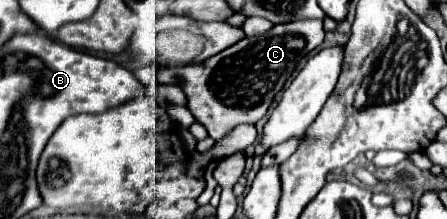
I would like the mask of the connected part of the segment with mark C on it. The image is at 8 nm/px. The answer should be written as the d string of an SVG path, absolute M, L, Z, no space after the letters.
M301 19L275 25L269 33L245 37L203 63L159 69L157 81L179 85L187 95L187 109L193 113L195 121L207 129L207 135L213 141L219 141L237 125L255 125L265 117L297 61L323 43L323 33L321 19Z

